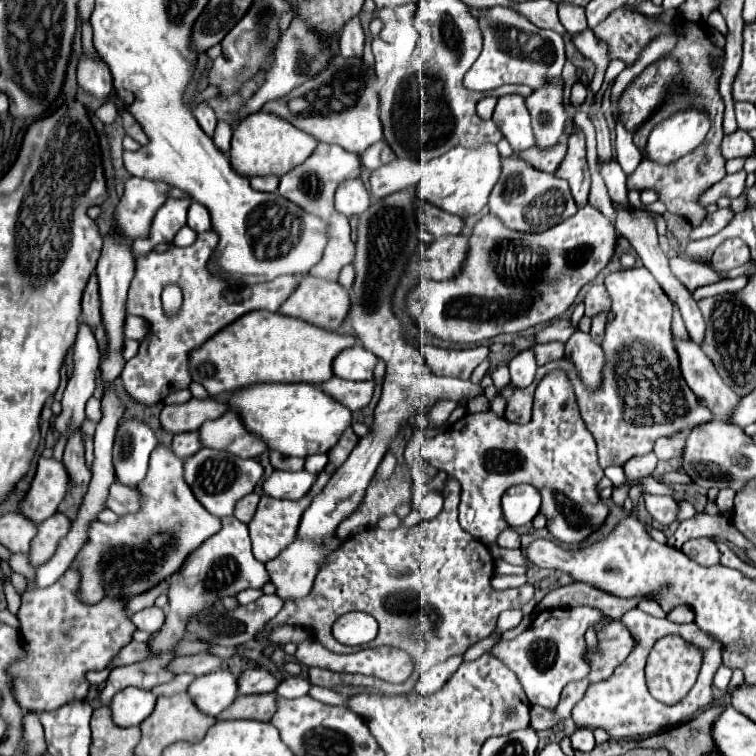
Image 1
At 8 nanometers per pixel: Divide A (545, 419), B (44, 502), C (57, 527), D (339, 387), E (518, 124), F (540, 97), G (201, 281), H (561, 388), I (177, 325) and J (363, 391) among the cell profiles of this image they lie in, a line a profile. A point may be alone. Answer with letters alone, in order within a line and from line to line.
A H
B
C
D J
E
F
G I

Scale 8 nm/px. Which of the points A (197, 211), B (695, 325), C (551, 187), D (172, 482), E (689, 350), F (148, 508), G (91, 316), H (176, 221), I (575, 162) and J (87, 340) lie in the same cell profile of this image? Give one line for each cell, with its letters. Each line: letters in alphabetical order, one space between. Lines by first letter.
A
B
C
D F
E
G
H
I
J

